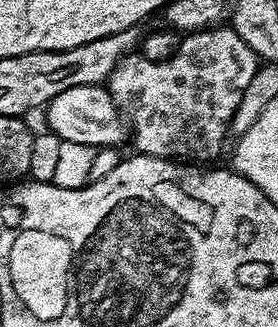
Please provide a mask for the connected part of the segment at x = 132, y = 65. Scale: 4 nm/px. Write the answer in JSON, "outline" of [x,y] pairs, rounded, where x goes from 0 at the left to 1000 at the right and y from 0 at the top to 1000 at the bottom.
{"outline":[[[788,76],[658,104],[637,162],[572,193],[532,187],[507,162],[446,171],[392,235],[388,275],[475,404],[478,459],[493,471],[741,505],[809,456],[849,321],[863,321],[863,297],[878,297],[878,272],[892,272],[932,202],[924,162],[863,125],[838,80]]]}

